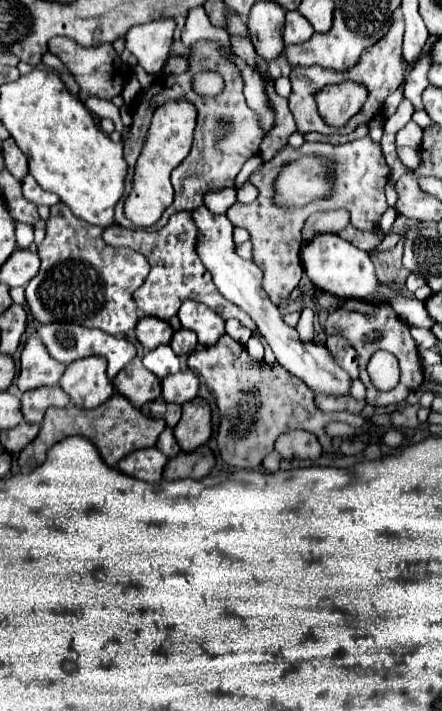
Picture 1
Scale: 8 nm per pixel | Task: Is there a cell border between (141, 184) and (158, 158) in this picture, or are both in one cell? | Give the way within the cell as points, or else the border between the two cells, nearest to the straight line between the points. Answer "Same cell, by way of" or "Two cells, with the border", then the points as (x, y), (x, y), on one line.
Same cell, by way of (153, 177)

